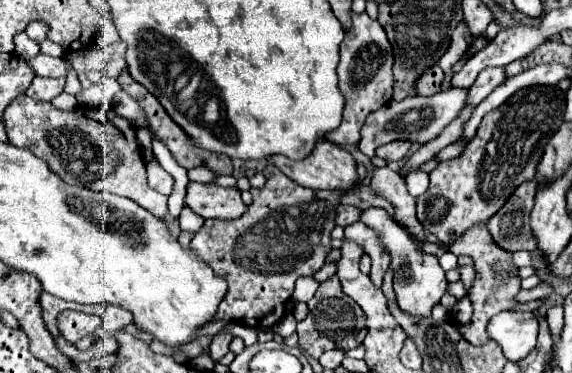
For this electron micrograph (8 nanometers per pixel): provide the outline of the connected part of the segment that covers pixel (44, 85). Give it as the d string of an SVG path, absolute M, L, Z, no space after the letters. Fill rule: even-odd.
M34 77L34 81L32 81L32 85L28 87L26 95L32 97L32 99L40 99L40 101L52 101L58 93L62 93L64 83L66 83L64 77L60 77L60 79Z

